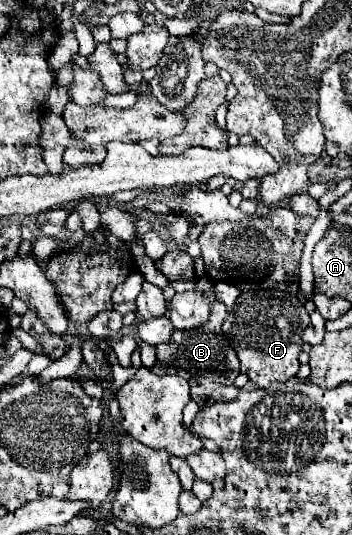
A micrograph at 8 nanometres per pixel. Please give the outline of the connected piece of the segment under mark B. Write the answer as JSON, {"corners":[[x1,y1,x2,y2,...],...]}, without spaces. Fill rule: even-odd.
{"corners":[[215,301,211,307,211,315,209,321,195,327,195,329,175,329,171,335,171,341,167,341,167,345,157,345,157,361,161,363,173,363,179,369,187,369,187,373,205,377,209,381,221,383,221,385,233,385,235,377,239,375,239,359,235,349,229,345,221,325,227,319,227,307,221,301]]}

